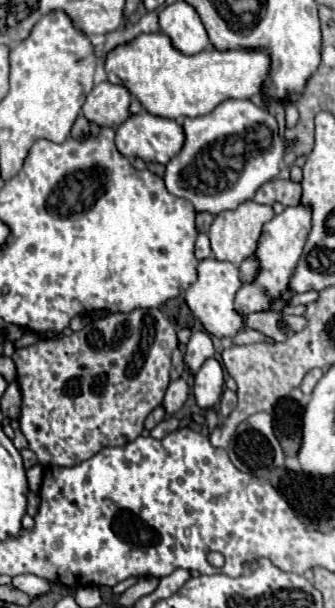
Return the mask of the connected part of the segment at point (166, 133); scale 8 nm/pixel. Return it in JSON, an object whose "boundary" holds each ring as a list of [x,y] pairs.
{"boundary":[[[141,112],[141,114],[129,116],[129,120],[125,120],[117,128],[115,142],[123,156],[129,156],[129,158],[139,156],[145,162],[167,164],[167,160],[171,160],[171,156],[175,156],[175,152],[179,152],[179,148],[183,148],[183,126],[177,124],[175,120],[153,116],[149,112]]]}

